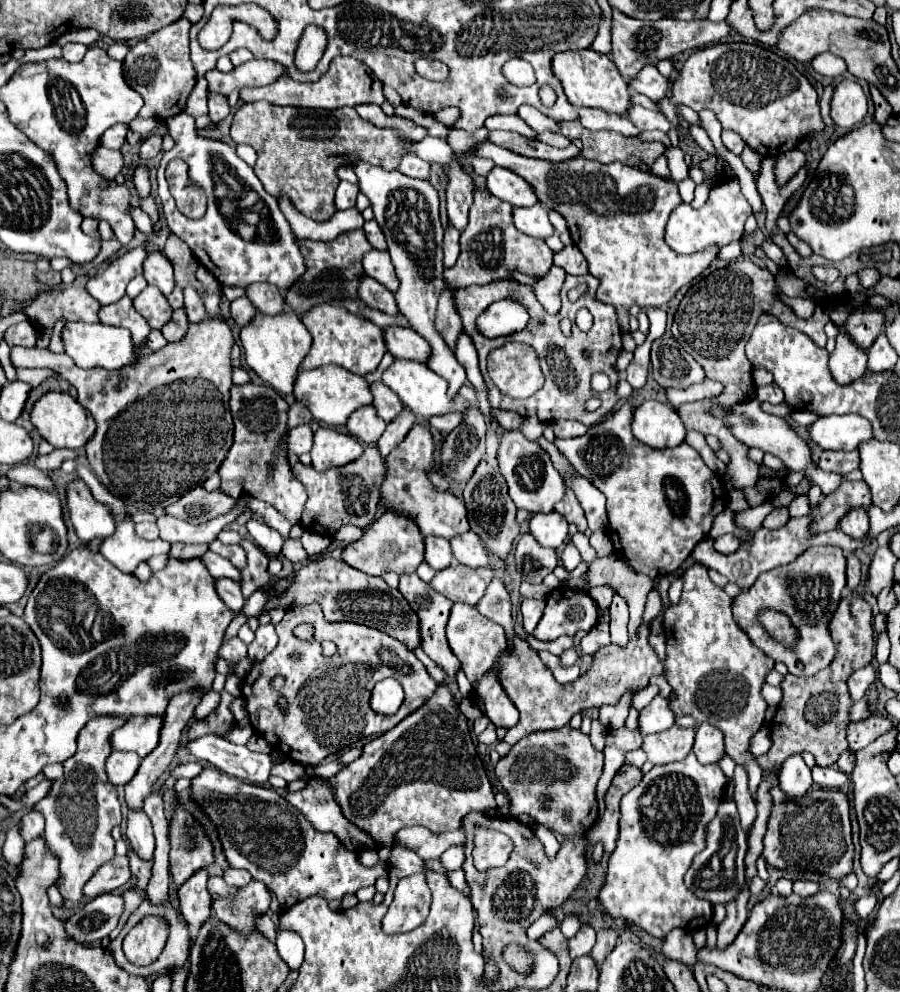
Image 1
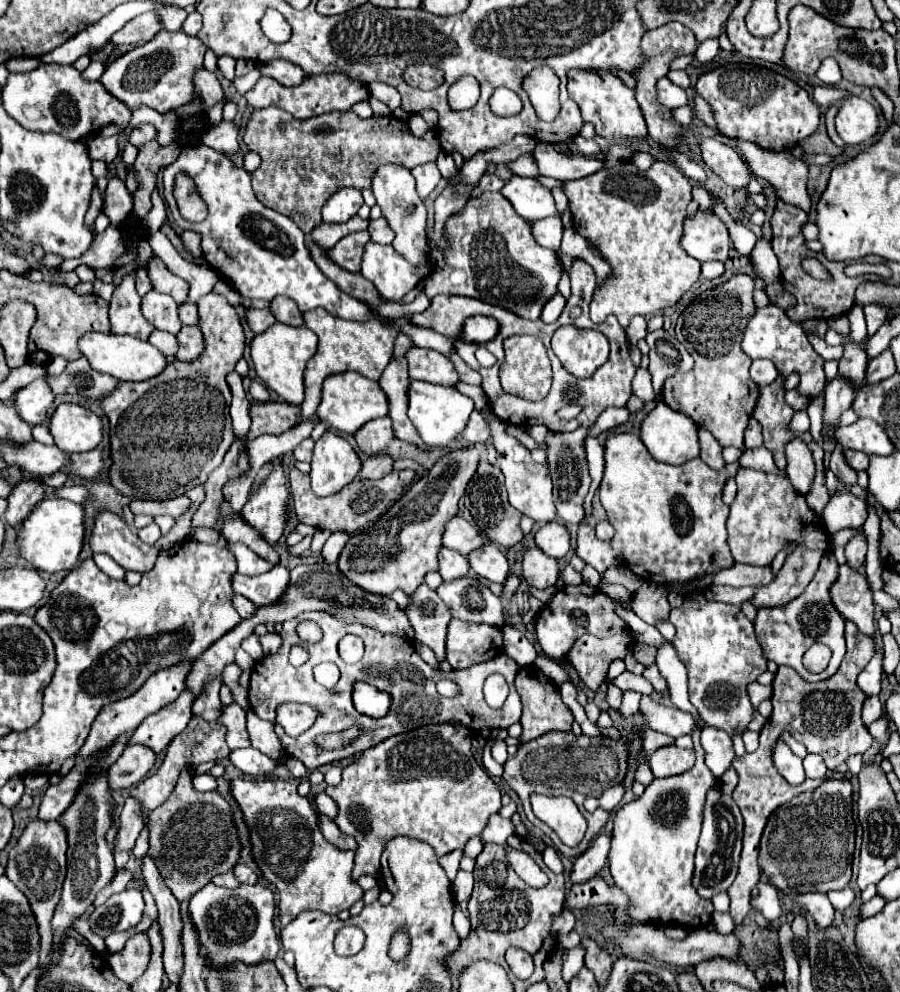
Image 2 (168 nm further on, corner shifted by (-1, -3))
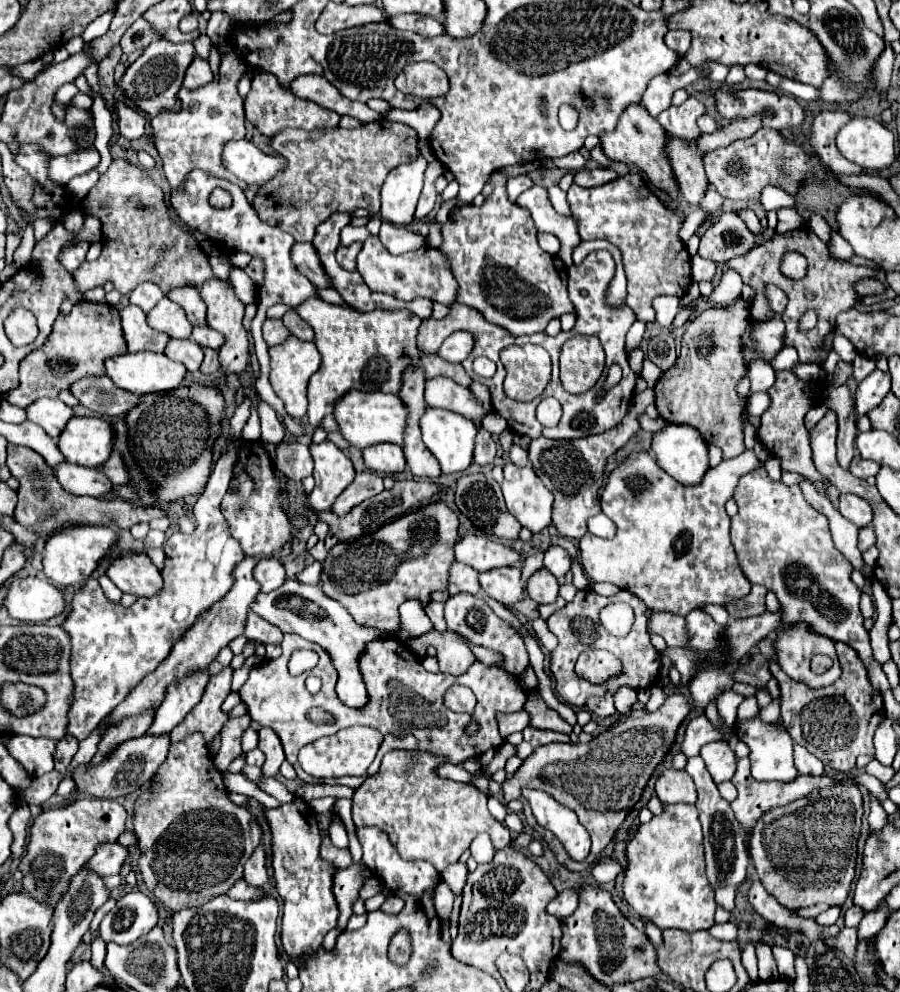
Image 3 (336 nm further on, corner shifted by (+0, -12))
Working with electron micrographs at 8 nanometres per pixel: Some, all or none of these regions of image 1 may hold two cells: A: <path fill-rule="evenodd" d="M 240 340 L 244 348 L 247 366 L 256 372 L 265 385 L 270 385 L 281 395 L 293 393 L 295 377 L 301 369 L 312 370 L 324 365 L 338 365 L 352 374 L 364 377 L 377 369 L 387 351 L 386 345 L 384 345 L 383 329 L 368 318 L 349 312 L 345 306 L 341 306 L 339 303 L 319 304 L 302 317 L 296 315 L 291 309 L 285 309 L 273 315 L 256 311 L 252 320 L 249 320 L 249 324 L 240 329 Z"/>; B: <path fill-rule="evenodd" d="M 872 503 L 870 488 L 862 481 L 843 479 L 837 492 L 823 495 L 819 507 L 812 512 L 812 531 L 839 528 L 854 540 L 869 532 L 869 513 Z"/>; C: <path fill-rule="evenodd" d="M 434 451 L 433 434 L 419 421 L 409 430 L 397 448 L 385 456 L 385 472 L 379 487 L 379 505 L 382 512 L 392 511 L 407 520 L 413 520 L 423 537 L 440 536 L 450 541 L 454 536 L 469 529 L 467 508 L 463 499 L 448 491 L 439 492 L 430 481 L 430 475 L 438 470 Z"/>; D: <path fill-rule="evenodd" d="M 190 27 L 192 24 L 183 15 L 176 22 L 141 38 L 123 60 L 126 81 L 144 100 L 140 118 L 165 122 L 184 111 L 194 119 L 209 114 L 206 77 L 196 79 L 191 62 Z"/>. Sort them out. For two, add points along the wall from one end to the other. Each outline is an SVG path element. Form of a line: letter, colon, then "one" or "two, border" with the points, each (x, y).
A: two, border (301, 317), (303, 325), (312, 338), (310, 348), (301, 360), (301, 368)
B: two, border (869, 511), (858, 507), (852, 508), (837, 524), (839, 527)
C: one
D: two, border (197, 79), (188, 94), (185, 110)

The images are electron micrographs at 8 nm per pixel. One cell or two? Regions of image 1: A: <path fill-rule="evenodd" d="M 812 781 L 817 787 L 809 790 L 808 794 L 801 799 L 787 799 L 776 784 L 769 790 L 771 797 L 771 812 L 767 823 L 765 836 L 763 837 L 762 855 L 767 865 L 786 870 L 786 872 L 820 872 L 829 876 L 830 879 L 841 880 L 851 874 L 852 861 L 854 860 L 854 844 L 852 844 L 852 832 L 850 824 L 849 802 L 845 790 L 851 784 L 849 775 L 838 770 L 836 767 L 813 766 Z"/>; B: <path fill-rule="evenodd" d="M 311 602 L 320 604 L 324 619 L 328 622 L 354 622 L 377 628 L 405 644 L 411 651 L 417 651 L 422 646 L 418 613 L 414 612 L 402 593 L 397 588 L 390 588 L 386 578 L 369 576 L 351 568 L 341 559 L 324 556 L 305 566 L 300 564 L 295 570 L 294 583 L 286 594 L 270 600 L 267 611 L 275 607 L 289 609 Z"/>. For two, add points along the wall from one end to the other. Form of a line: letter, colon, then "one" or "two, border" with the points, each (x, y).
A: two, border (817, 787), (835, 787), (844, 790)
B: one

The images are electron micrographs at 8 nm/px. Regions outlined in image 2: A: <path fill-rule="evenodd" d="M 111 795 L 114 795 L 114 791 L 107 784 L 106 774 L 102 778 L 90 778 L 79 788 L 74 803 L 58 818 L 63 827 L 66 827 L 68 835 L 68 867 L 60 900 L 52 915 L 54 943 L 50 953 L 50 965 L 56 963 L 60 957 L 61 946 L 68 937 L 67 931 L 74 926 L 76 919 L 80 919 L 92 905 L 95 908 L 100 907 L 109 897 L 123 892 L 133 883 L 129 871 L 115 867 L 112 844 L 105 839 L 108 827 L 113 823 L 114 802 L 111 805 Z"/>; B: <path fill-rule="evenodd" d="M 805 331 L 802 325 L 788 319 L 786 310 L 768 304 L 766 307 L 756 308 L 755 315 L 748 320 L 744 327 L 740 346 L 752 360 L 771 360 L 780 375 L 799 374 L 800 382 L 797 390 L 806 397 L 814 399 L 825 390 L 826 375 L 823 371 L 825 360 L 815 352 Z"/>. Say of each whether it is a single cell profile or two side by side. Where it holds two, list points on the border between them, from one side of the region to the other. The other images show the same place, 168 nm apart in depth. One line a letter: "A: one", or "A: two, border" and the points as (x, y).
A: two, border (118, 869), (110, 883), (95, 896), (93, 904)
B: one

